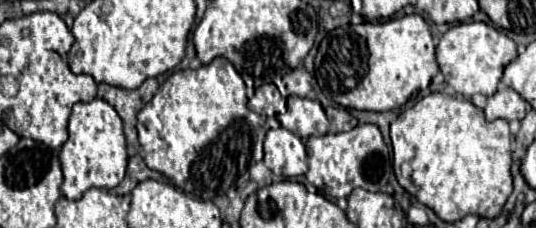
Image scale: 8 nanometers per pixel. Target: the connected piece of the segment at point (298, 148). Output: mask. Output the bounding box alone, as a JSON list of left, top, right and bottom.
[264,128,308,176]

